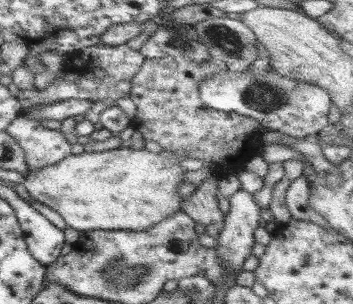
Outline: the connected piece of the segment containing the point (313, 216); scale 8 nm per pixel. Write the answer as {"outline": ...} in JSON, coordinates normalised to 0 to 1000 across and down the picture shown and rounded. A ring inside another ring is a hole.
{"outline":[[[853,576],[824,592],[807,628],[807,671],[827,724],[878,724],[929,760],[943,760],[929,730],[873,678],[873,635],[878,635],[873,609],[875,602]]]}

